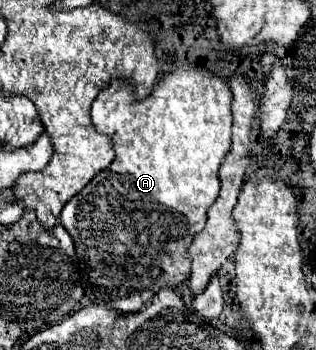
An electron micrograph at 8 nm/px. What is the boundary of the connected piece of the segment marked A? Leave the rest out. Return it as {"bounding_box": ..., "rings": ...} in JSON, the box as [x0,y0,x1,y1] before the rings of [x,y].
{"bounding_box":[59,68,231,316],"rings":[[[181,68],[175,70],[171,74],[167,74],[155,88],[153,92],[141,100],[135,102],[133,100],[133,88],[125,82],[125,80],[115,80],[111,82],[105,90],[99,92],[99,96],[95,98],[93,106],[91,106],[91,124],[97,132],[107,134],[113,140],[113,148],[115,148],[115,160],[111,162],[111,166],[107,168],[107,172],[97,174],[77,196],[73,196],[61,216],[59,222],[61,226],[69,232],[69,236],[75,242],[75,254],[79,260],[79,282],[83,286],[85,296],[93,302],[93,304],[101,304],[101,306],[109,306],[111,310],[119,310],[121,316],[125,314],[137,314],[139,310],[143,310],[145,306],[149,306],[151,298],[165,286],[169,288],[179,288],[179,284],[183,284],[185,280],[189,280],[189,270],[191,270],[191,262],[189,262],[189,246],[195,238],[197,232],[203,230],[205,226],[205,212],[207,208],[215,202],[217,194],[219,194],[219,166],[223,162],[223,158],[227,156],[229,148],[231,148],[231,90],[225,78],[219,78],[211,72],[205,70],[195,70],[195,68]]]}

